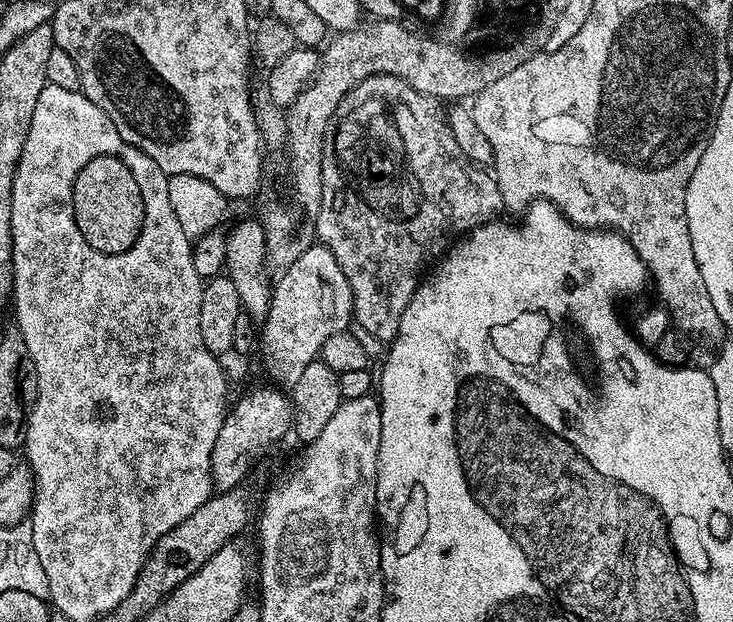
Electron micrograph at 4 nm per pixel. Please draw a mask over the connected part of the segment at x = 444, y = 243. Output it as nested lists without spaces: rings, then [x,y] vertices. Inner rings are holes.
[[[368,76],[342,98],[324,137],[324,149],[320,163],[321,200],[320,207],[314,213],[314,219],[316,219],[315,239],[319,243],[325,244],[330,250],[330,254],[334,254],[334,262],[338,262],[338,266],[342,266],[342,274],[346,274],[346,282],[350,282],[352,315],[355,323],[357,325],[360,323],[358,328],[361,333],[373,335],[381,342],[390,342],[395,338],[398,334],[402,314],[425,273],[452,247],[457,238],[501,215],[504,203],[502,194],[496,185],[495,175],[488,173],[487,176],[484,172],[487,171],[481,165],[471,164],[466,158],[466,154],[462,154],[462,150],[458,150],[458,142],[454,142],[454,134],[450,134],[448,112],[445,105],[432,96],[414,90],[414,86],[410,86],[406,81],[399,80],[396,76]]]

